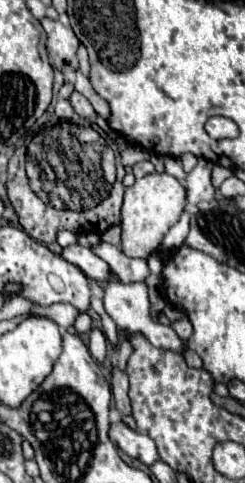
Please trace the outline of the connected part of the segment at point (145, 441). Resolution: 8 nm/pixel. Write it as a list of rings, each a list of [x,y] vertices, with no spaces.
[[[124,421],[110,423],[110,439],[116,443],[118,449],[122,449],[126,455],[140,459],[146,465],[152,465],[152,461],[158,459],[156,445],[148,435],[132,431]]]

